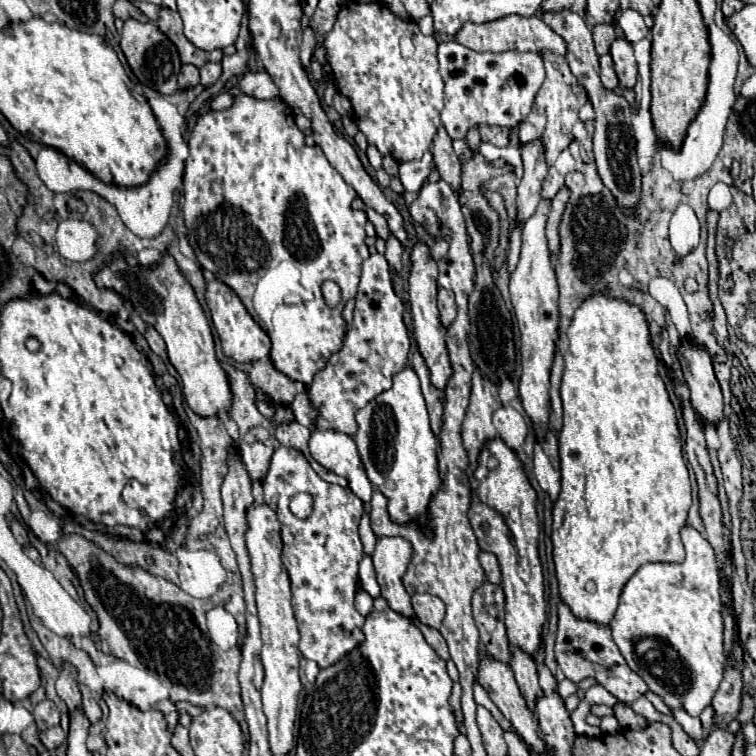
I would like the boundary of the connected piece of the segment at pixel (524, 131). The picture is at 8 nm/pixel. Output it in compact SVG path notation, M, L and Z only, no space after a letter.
M521 122L521 126L519 126L519 138L521 138L521 144L525 144L525 142L529 142L533 138L541 138L541 132L535 126L531 126L529 122Z

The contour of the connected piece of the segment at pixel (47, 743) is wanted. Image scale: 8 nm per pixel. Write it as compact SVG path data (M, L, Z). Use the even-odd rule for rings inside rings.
M53 726L53 728L45 730L45 732L41 732L41 742L49 752L57 750L63 744L63 740L65 740L65 732L61 730L61 726Z

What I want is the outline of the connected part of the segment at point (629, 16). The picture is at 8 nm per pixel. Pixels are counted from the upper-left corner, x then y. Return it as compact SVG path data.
M623 10L619 14L619 18L617 18L617 24L623 30L625 40L629 40L629 42L639 42L649 32L649 28L643 22L643 16L639 12L635 12L635 10Z

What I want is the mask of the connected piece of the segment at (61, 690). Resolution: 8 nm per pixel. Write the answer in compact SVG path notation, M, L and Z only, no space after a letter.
M65 666L61 672L59 672L59 680L57 680L57 694L59 698L67 704L69 712L79 712L81 710L81 692L77 688L77 674L73 668Z

